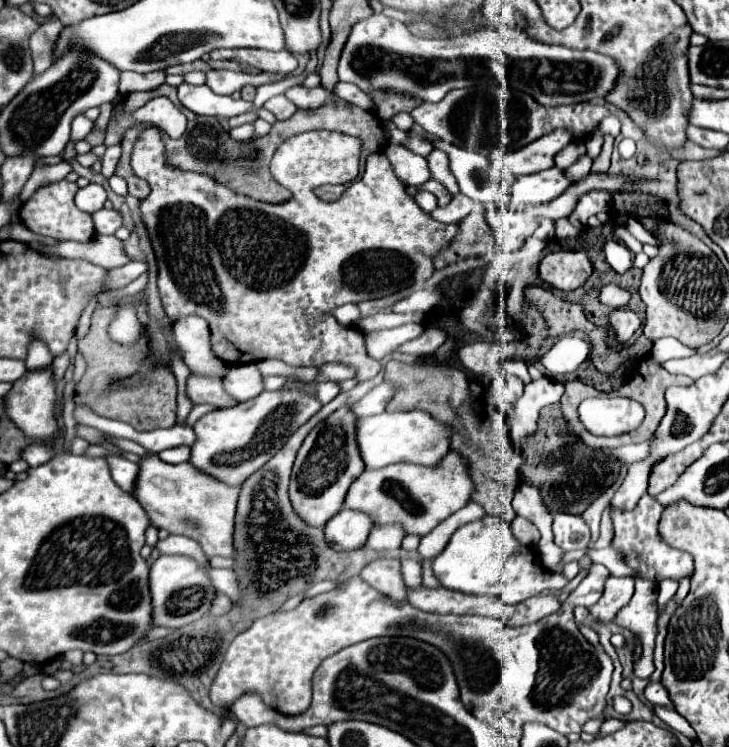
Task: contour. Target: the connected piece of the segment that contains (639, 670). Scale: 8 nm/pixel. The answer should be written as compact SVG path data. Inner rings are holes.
M652 654L650 656L640 656L640 660L634 664L634 676L638 676L638 678L644 678L644 674L646 672L652 672L654 670L654 666L652 666Z

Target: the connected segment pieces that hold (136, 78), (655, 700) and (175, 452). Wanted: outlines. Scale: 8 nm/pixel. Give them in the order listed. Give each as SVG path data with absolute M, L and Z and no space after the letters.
M158 70L152 74L132 74L132 72L120 72L120 96L128 96L138 90L154 90L160 84L164 84L166 72Z
M650 682L650 684L646 686L644 694L646 694L648 702L652 702L652 704L656 704L656 706L666 706L666 708L670 708L670 710L676 708L674 702L670 702L668 690L666 690L660 682Z
M176 446L176 448L162 450L158 456L168 464L182 464L190 458L190 448L188 446Z

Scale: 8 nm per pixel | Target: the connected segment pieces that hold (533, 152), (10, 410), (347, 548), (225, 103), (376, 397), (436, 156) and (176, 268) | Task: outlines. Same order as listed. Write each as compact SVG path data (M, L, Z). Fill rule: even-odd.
M554 130L552 134L546 134L544 138L520 148L520 150L490 150L490 162L492 168L508 170L514 176L520 174L534 174L540 170L546 170L554 166L554 154L562 150L566 144L570 144L574 138L566 130Z
M36 370L36 372L26 372L16 384L12 384L12 390L2 398L6 406L6 414L10 420L16 424L18 430L24 432L26 438L30 440L50 440L56 434L56 418L54 418L54 380L48 370Z
M340 510L324 528L326 544L334 552L352 552L366 544L372 520L356 510Z
M182 82L178 86L178 100L182 102L184 108L188 108L194 114L216 116L216 118L220 118L220 116L232 118L232 116L248 112L252 108L250 102L232 100L230 96L214 94L206 84L194 86L194 84L188 84L188 82Z
M382 382L380 386L376 386L374 390L370 390L362 400L354 402L354 404L350 406L350 410L352 410L352 414L354 414L356 418L380 414L380 412L384 412L384 408L386 408L388 400L392 398L392 394L394 394L392 384Z
M434 148L432 154L426 158L428 160L428 166L430 166L430 172L432 172L432 178L436 178L438 182L442 182L450 194L458 194L458 182L456 178L452 176L452 172L448 170L448 154L444 150L438 150Z
M116 98L112 102L114 110L112 110L112 118L108 122L108 128L106 128L106 140L104 144L106 146L114 146L118 144L126 130L138 126L138 124L150 124L150 126L156 126L156 128L146 128L142 134L140 134L140 140L136 142L134 146L134 154L132 154L132 170L148 180L152 192L146 200L142 200L142 218L146 222L146 228L150 232L150 238L152 238L152 248L156 252L156 258L158 258L158 266L160 266L160 274L158 274L158 290L160 290L160 298L162 298L162 304L164 304L164 310L168 314L170 320L178 320L186 314L198 314L202 316L208 324L210 324L210 332L212 332L212 350L214 354L224 360L228 364L230 362L258 362L258 360L252 360L252 358L260 358L260 360L266 360L266 358L278 358L290 366L324 366L328 362L338 362L338 364L346 364L350 368L354 368L356 372L356 380L358 382L364 382L364 380L370 380L374 378L382 366L380 362L368 358L366 350L364 350L364 336L360 334L360 330L356 328L344 328L340 324L334 322L334 316L332 316L332 310L342 306L342 304L348 304L348 302L362 302L362 300L376 300L376 298L384 298L384 296L390 296L390 294L396 294L400 292L402 288L406 288L408 284L412 286L414 282L418 280L428 280L432 274L434 274L434 262L432 258L442 250L442 248L448 248L450 242L454 240L454 236L458 236L458 226L456 224L440 224L436 220L430 220L428 214L424 216L424 210L420 210L418 206L414 206L414 198L406 194L406 186L394 176L392 172L392 166L386 158L384 152L376 152L376 154L370 154L366 158L366 170L362 174L362 178L356 180L358 176L358 156L360 156L360 140L352 138L352 136L346 136L346 134L340 134L340 132L328 132L328 130L310 130L310 132L304 132L300 136L292 136L288 138L274 154L272 158L272 164L270 164L270 172L274 176L276 182L280 182L282 186L286 186L290 192L292 192L292 197L288 202L284 204L264 204L264 202L258 202L254 198L248 198L244 194L238 194L234 190L230 190L228 186L222 186L218 180L214 180L210 174L198 174L198 172L186 172L186 170L180 170L180 168L174 168L170 166L164 156L162 156L162 140L160 140L160 130L164 130L170 138L180 138L186 130L186 116L168 100L168 98L154 98L150 100L148 104L144 104L142 108L134 110L134 112L126 112L122 110L122 104L120 100ZM352 182L344 194L342 194L339 200L336 202L324 202L319 199L312 190L316 186L322 186L322 184L348 184ZM228 350L238 350L236 352L236 360L232 358L232 354L228 354Z

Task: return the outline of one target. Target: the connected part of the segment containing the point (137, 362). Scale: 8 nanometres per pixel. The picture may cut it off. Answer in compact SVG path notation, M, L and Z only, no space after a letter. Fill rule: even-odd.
M98 306L92 314L90 330L88 334L78 342L78 350L82 352L86 360L86 372L78 384L78 392L74 394L74 402L84 402L90 406L96 414L128 422L138 432L156 430L156 428L172 428L176 424L176 380L172 370L168 368L152 368L148 362L148 338L142 336L140 344L136 346L116 346L108 340L106 328L112 320L114 308L102 308ZM136 372L146 372L146 380L138 388L120 388L120 390L108 390L112 380L128 378Z

